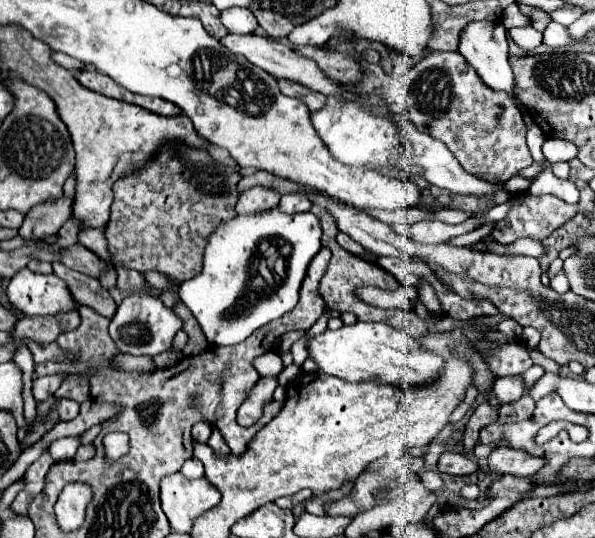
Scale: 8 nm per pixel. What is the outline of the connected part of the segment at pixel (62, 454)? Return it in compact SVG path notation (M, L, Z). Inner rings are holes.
M63 437L54 441L48 448L49 455L55 462L72 460L79 448L79 437Z

